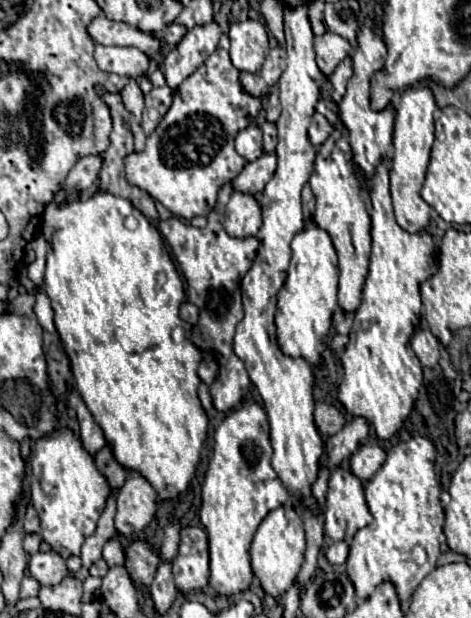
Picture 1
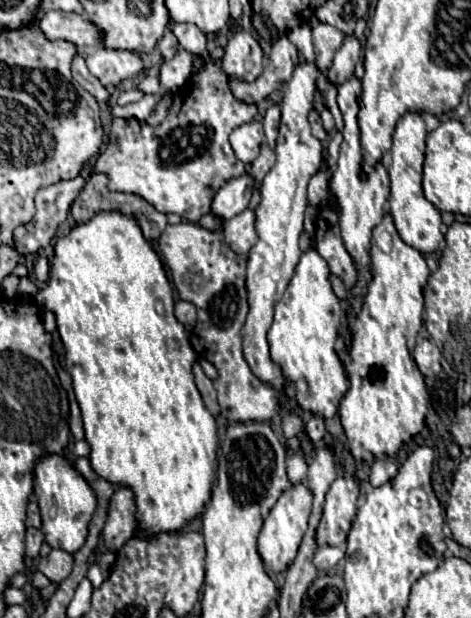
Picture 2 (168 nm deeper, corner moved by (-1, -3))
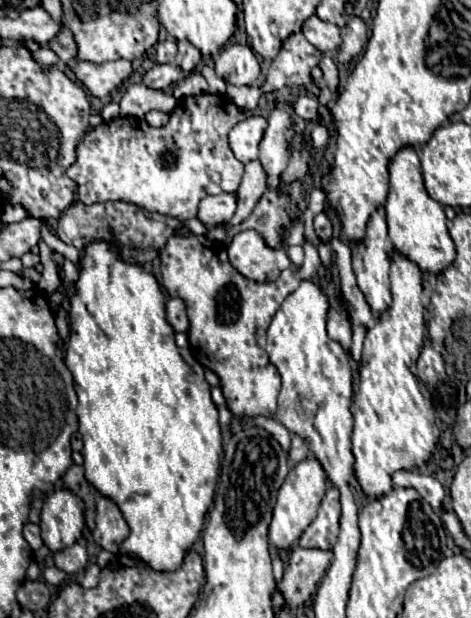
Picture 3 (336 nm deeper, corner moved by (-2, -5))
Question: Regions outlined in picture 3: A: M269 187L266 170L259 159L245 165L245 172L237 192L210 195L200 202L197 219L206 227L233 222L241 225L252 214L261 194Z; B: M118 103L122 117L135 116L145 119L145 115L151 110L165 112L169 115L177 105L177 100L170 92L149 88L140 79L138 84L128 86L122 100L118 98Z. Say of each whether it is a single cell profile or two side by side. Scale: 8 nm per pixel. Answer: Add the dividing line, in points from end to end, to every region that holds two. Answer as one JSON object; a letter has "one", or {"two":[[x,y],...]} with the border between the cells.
{"A":{"two":[[235,193],[237,206],[232,217],[228,220]]},"B":"one"}

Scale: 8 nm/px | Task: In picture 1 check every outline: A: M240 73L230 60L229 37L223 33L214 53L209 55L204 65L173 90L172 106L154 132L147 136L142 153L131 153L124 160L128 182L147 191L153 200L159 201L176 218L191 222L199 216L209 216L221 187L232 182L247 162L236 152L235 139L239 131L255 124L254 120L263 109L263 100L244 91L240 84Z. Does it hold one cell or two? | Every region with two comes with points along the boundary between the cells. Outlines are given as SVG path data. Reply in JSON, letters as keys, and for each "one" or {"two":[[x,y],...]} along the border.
{"A":"one"}

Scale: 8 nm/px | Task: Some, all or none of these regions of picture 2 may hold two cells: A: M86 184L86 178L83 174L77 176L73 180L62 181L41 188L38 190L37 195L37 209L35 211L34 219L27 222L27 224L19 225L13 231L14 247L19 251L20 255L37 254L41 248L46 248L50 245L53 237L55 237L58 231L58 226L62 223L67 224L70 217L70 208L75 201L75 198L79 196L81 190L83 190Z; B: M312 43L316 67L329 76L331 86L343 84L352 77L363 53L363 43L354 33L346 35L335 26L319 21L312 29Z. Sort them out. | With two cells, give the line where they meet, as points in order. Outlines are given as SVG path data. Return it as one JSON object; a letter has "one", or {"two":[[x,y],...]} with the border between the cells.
{"A":"one","B":{"two":[[346,35],[334,52],[330,65],[324,73]]}}

